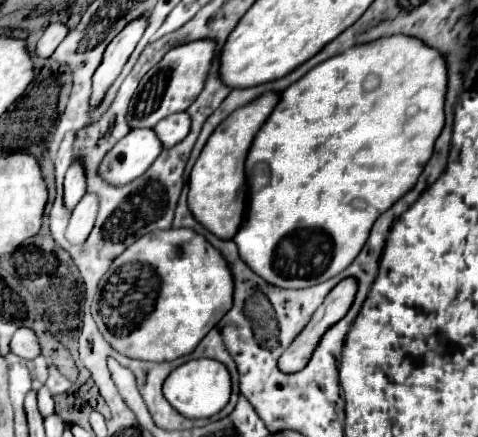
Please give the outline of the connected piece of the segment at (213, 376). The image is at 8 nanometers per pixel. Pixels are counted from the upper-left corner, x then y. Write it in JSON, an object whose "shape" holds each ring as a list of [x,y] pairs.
{"shape":[[[192,359],[168,375],[164,381],[164,397],[180,415],[188,419],[212,417],[222,411],[230,399],[230,373],[214,359]]]}

